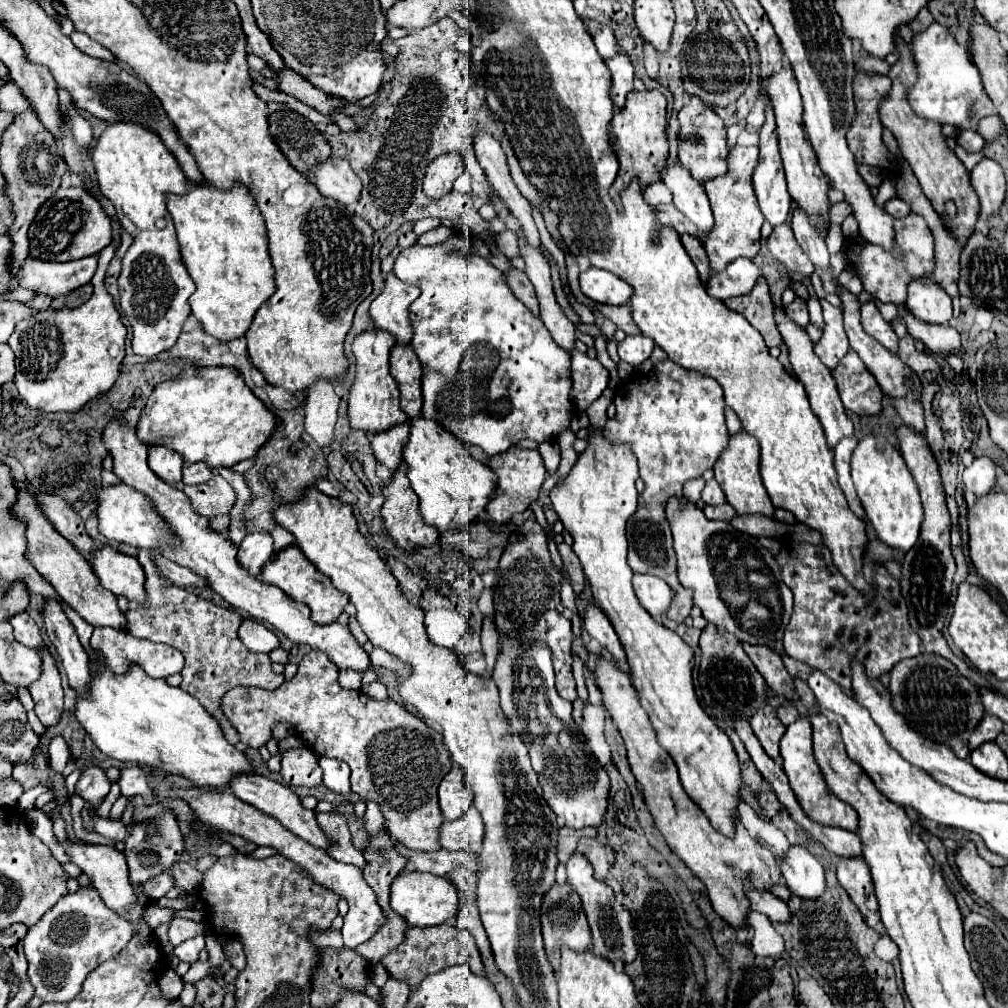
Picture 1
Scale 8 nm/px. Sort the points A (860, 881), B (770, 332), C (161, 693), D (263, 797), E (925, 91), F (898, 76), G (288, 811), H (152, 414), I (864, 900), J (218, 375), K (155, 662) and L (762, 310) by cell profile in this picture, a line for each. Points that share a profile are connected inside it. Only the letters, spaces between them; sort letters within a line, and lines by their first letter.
A I
B L
C
D G
E
F
H J
K

